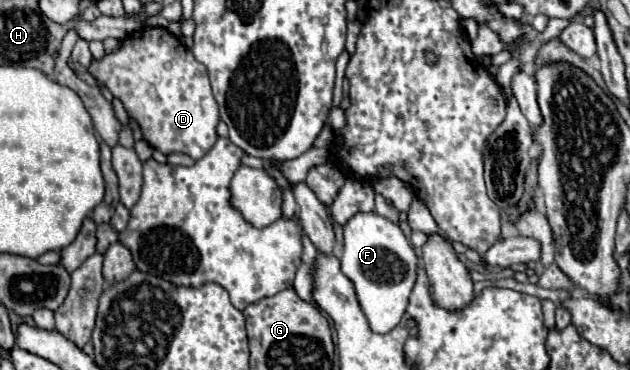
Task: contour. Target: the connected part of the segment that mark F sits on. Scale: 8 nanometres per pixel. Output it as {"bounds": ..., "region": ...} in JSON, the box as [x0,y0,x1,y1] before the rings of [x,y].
{"bounds":[342,212,418,334],"region":[[[360,212],[344,226],[342,272],[352,280],[358,302],[374,332],[386,334],[400,324],[416,280],[416,264],[418,256],[410,248],[404,232],[384,216]]]}

